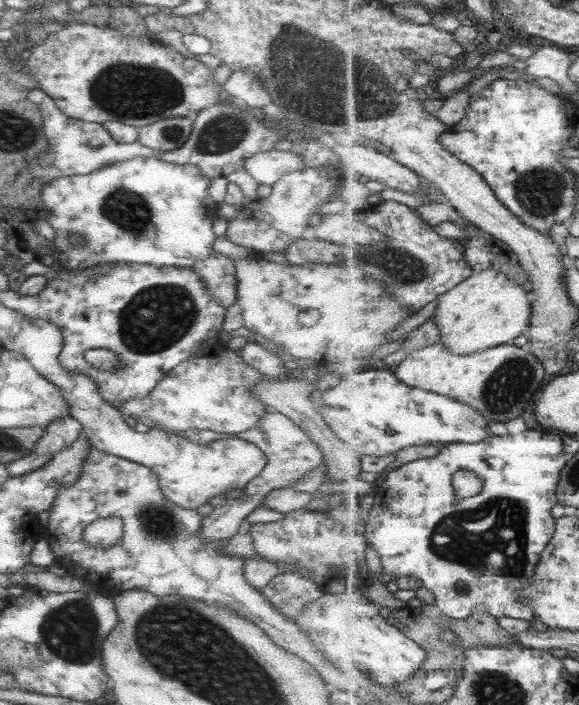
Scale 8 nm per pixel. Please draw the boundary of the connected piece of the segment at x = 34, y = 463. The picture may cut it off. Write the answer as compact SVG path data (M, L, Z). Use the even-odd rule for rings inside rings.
M68 416L56 417L44 428L44 433L34 444L33 450L28 455L6 462L5 468L13 477L41 468L55 451L71 444L80 434L79 422Z

